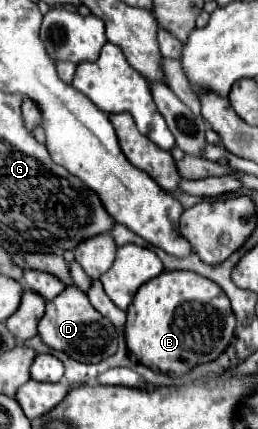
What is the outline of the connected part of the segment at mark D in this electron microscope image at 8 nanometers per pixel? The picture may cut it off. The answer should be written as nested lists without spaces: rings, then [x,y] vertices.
[[[69,285],[53,301],[47,301],[47,311],[39,321],[39,337],[51,349],[65,351],[75,361],[81,363],[99,363],[117,351],[117,331],[93,305],[87,301],[87,295],[77,287]]]

